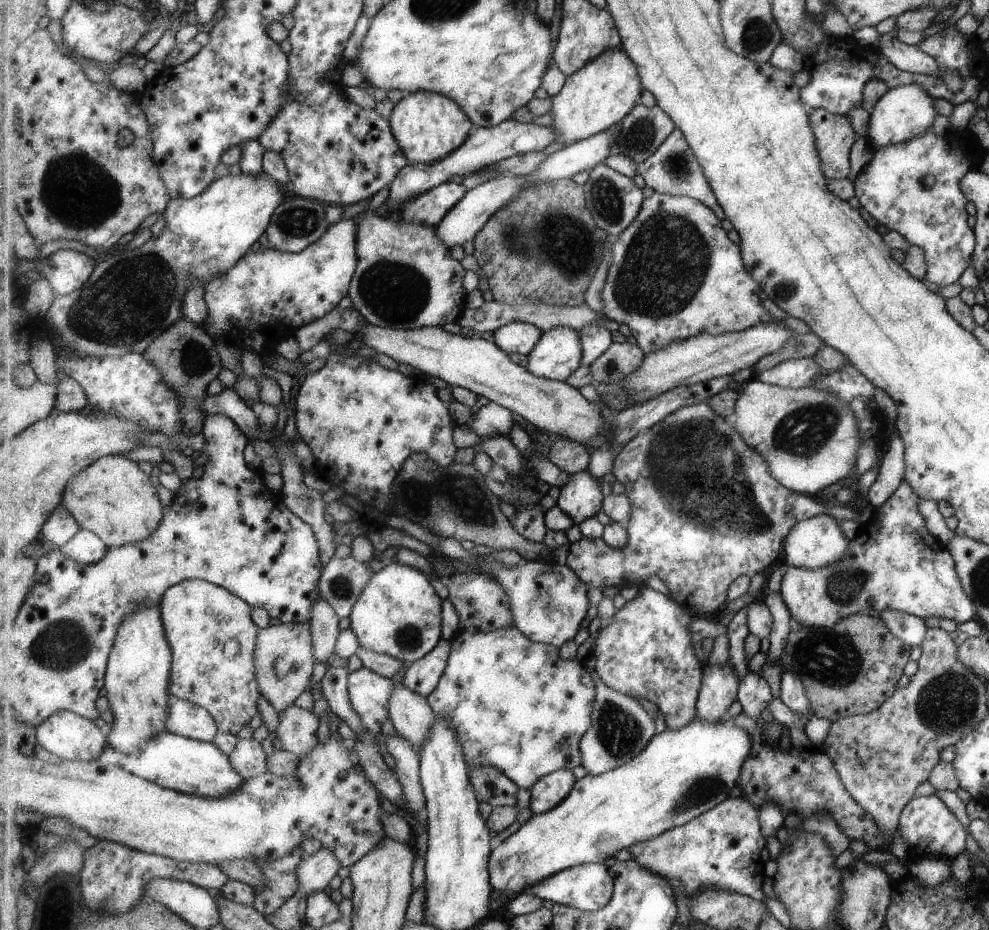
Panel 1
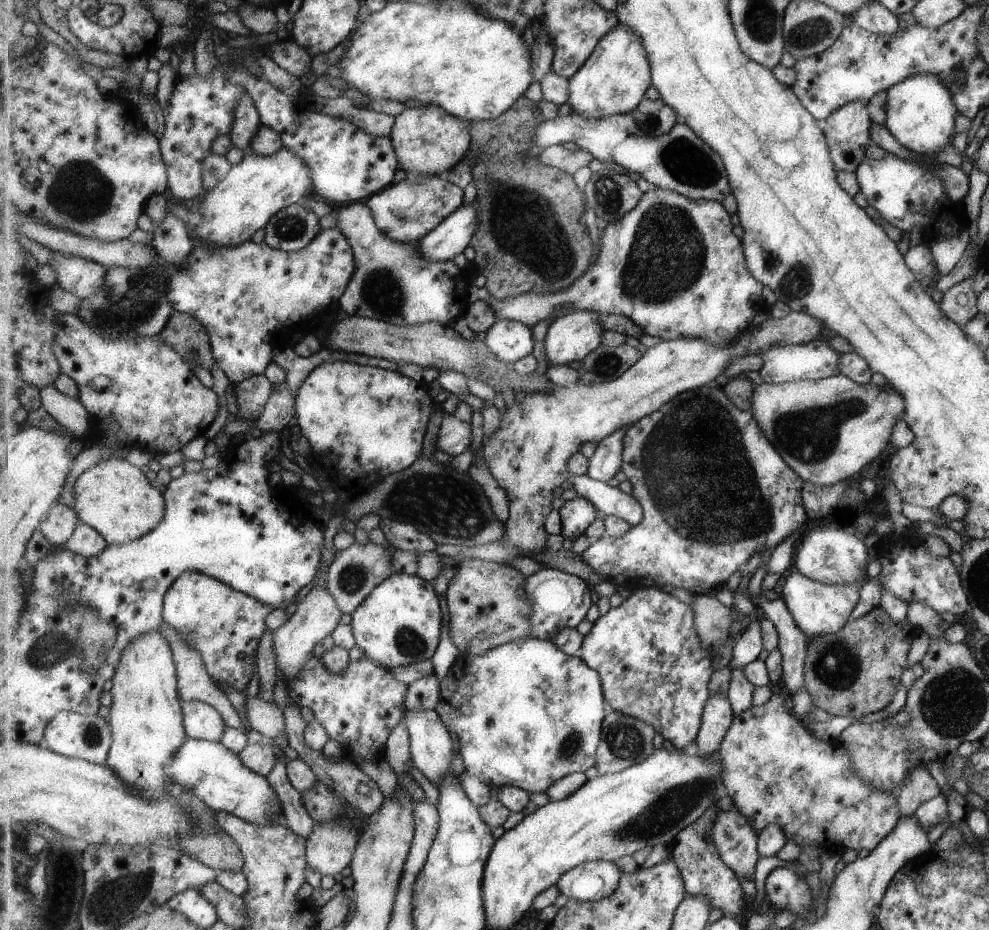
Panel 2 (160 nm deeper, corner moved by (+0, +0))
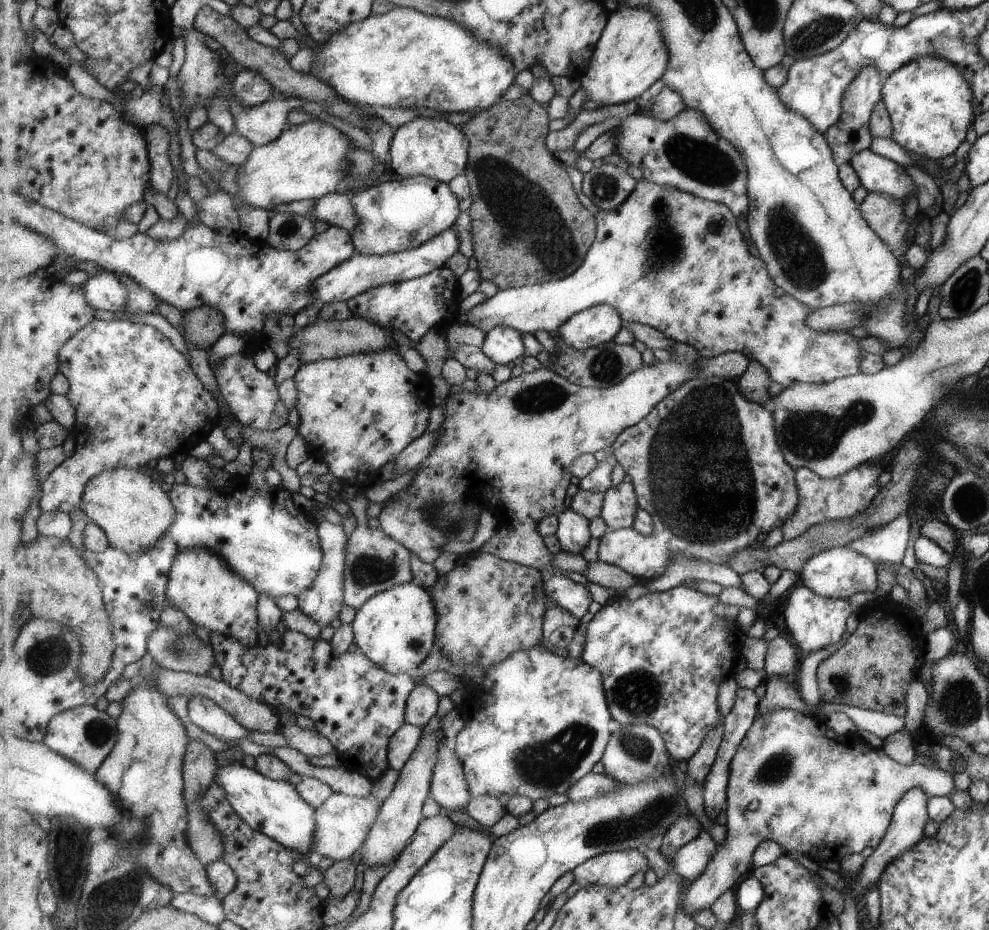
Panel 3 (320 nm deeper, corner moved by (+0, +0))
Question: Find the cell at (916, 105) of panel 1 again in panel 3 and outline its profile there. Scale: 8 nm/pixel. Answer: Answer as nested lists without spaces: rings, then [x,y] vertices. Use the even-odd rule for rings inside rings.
[[[923,55],[890,72],[881,99],[892,124],[891,140],[924,159],[936,161],[949,156],[972,126],[973,90],[960,70],[944,58]]]

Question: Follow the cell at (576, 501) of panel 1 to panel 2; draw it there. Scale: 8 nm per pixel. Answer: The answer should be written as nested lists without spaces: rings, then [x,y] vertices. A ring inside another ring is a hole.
[[[579,497],[572,501],[566,501],[560,511],[563,517],[562,535],[572,539],[572,542],[585,536],[588,528],[597,518],[598,508],[587,497]]]

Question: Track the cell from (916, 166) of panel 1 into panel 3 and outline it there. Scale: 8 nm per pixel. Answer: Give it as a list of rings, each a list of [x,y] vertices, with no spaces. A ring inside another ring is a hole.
[[[870,149],[861,151],[849,162],[855,171],[860,185],[866,191],[882,192],[900,200],[915,194],[917,187],[905,169],[899,164],[874,154]]]

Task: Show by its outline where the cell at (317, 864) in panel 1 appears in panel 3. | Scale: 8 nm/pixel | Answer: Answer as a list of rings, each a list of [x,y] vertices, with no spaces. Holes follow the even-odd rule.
[[[389,767],[382,779],[374,782],[375,799],[346,795],[345,793],[333,793],[319,808],[316,808],[316,829],[312,842],[312,850],[320,856],[333,859],[333,862],[349,859],[351,854],[361,850],[371,830],[375,826],[377,815],[380,812],[378,804],[393,792],[395,785],[400,779],[401,771]]]

